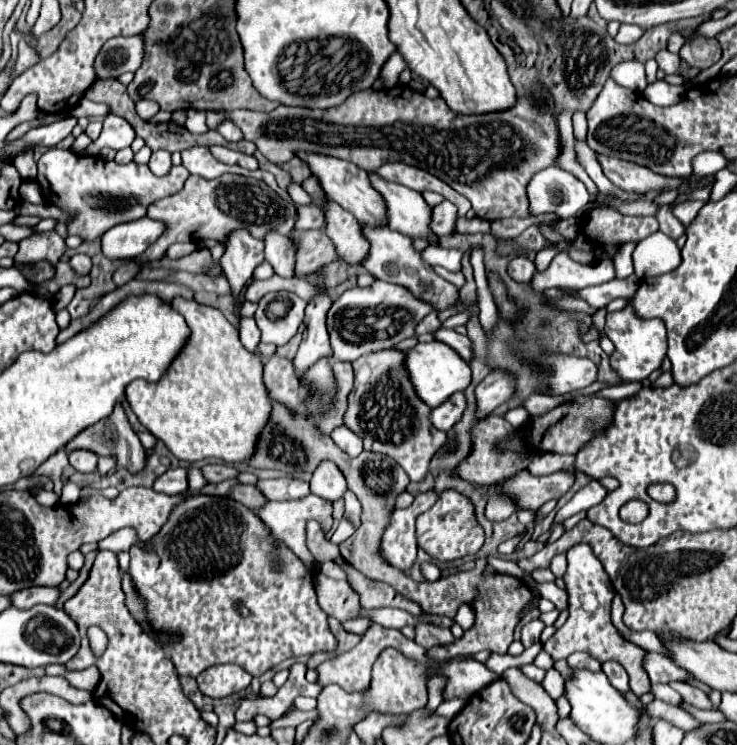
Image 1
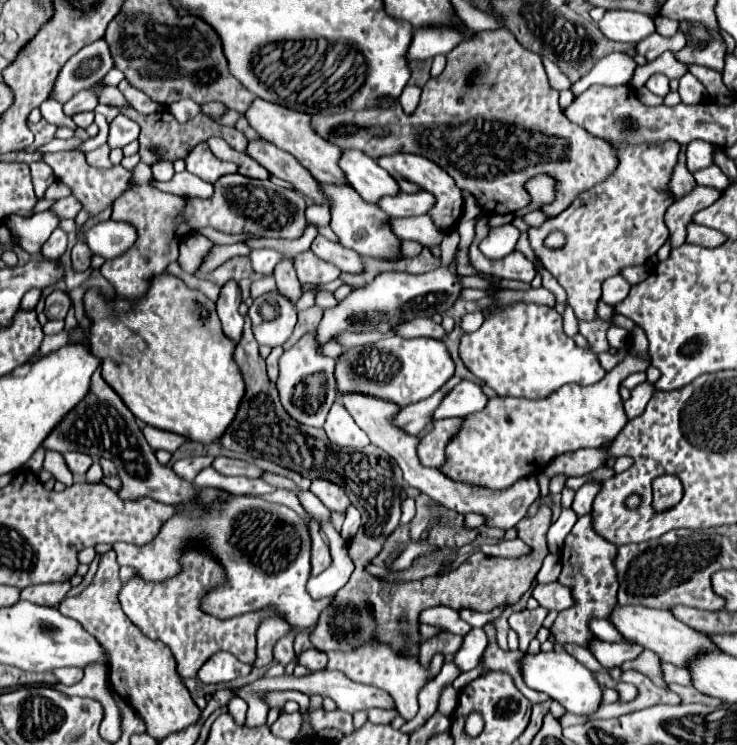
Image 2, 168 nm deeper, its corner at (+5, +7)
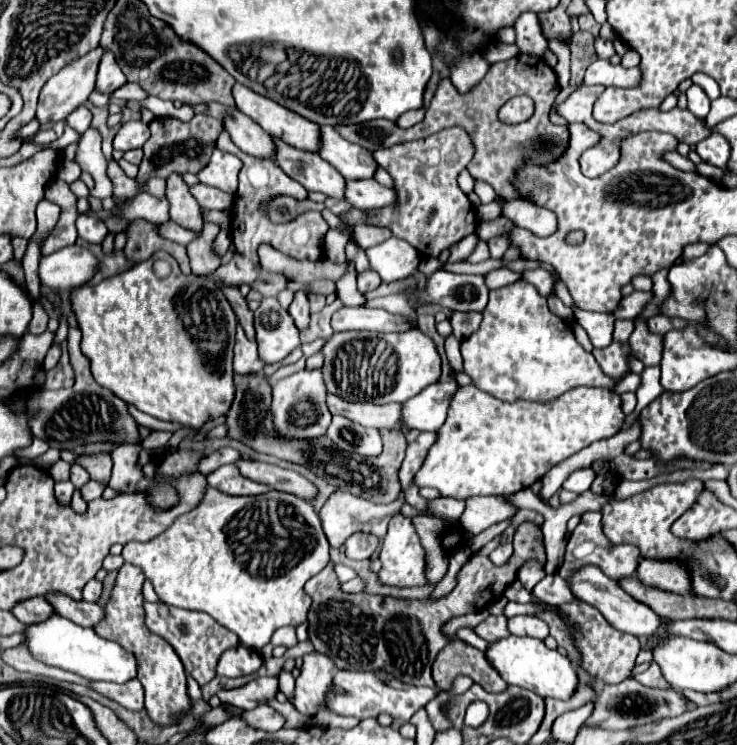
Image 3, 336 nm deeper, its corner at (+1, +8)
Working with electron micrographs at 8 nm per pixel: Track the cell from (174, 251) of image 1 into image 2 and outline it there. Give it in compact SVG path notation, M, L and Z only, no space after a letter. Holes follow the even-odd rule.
M188 234L182 242L180 242L180 258L178 262L184 266L186 272L194 274L198 272L198 268L202 266L206 254L212 250L214 242L210 242L206 236L200 234Z

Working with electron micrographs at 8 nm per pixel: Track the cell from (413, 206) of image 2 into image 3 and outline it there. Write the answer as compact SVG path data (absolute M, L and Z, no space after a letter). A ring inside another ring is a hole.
M374 179L346 181L346 201L360 209L384 209L396 205L396 191L380 185Z

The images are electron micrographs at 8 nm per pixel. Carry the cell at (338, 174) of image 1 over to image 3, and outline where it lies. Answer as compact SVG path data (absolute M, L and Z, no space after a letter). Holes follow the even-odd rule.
M240 83L234 87L234 99L236 99L236 107L244 115L248 115L250 119L254 119L272 137L276 137L276 139L280 139L280 141L296 147L296 149L302 149L302 151L312 151L312 153L320 151L320 127L314 121L308 121L308 119L300 117L298 113L292 113L290 109L284 109L276 101L272 101L268 97L262 97L262 95L254 93L252 89L240 85Z

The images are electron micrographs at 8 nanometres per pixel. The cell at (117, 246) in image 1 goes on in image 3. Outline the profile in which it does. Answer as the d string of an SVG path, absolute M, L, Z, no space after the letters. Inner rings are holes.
M86 215L78 217L76 229L78 229L78 237L82 237L88 243L96 243L96 245L100 245L106 239L106 235L110 233L102 221L96 221L96 219L86 217Z

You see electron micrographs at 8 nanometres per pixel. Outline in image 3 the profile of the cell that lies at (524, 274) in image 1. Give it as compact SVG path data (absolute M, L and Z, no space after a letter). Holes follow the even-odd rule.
M542 267L522 271L522 279L528 281L528 283L532 283L532 285L538 289L538 293L544 295L544 297L550 295L550 293L554 293L554 279L552 279L552 275L550 275L546 269L542 269Z

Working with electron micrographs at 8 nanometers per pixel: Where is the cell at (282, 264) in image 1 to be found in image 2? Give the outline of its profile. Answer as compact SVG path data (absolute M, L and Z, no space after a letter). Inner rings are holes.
M280 262L276 268L274 268L274 278L276 278L276 284L278 284L278 290L284 298L288 298L292 304L298 302L298 298L302 296L302 284L296 276L296 270L292 266L292 262Z

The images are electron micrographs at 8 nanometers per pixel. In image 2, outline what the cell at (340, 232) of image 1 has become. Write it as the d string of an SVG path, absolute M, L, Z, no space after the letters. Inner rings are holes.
M264 138L250 140L246 146L246 154L252 160L256 160L262 168L266 168L270 174L294 184L298 192L310 196L316 204L326 204L316 178L312 178L312 174L308 174L308 170L304 170L304 166L300 166L300 162L292 158L292 154L276 148L272 142Z

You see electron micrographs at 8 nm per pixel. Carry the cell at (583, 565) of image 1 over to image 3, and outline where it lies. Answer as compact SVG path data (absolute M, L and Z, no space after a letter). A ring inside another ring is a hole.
M588 511L582 515L580 525L570 533L568 537L568 545L566 545L566 557L564 557L564 565L558 569L558 575L564 579L570 579L578 569L582 569L584 565L594 565L598 569L602 569L604 575L608 575L610 579L614 579L616 583L620 583L624 577L630 577L636 571L636 561L638 561L640 551L636 549L636 545L612 545L604 533L602 533L602 523L600 523L600 513Z

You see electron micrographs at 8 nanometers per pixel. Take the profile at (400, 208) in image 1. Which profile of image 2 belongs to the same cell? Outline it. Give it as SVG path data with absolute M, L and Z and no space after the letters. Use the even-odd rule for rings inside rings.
M340 150L340 170L346 182L370 204L376 204L384 194L398 194L400 188L396 180L386 174L384 168L360 150Z

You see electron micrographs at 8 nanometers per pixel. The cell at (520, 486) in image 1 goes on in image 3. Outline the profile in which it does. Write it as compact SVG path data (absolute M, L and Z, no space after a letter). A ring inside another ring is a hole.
M500 495L472 497L466 501L466 509L464 509L460 521L468 533L478 535L484 529L492 527L494 523L512 519L516 515L516 511L518 511L518 507Z

